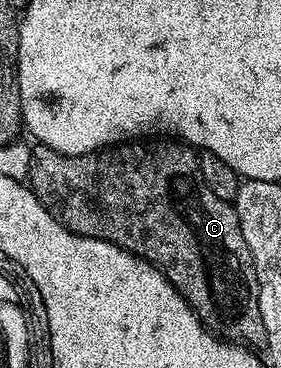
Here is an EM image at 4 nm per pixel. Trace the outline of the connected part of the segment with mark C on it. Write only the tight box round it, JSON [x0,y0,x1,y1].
[29,140,264,344]

